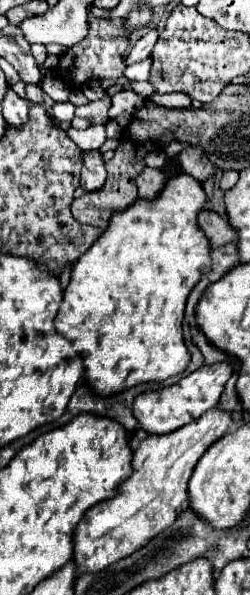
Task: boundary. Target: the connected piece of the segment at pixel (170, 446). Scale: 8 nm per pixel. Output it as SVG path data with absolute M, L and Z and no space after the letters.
M218 408L208 410L200 420L194 420L188 424L188 428L180 428L172 434L166 436L148 436L146 440L142 440L138 444L138 448L134 450L132 456L132 476L128 480L124 480L124 484L120 484L118 496L114 496L112 500L104 500L100 504L96 504L94 508L90 508L84 514L84 520L80 520L80 524L76 524L76 536L72 538L72 562L76 564L76 572L78 576L84 572L100 572L106 566L114 564L116 560L122 560L124 556L130 556L132 552L144 548L144 544L148 544L148 540L152 540L154 536L158 536L164 528L168 528L180 512L184 512L188 508L188 480L194 472L196 462L202 458L202 454L216 442L220 440L228 426L232 424L232 416L230 412L222 412Z

